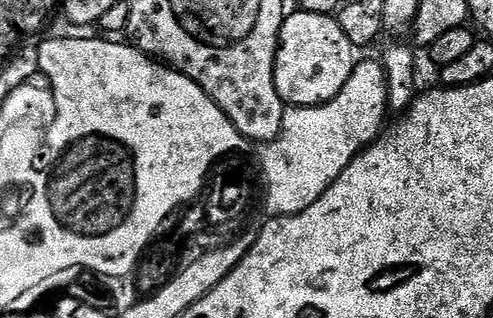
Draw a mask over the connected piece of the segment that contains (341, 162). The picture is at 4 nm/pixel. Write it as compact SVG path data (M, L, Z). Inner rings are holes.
M372 59L357 62L350 73L350 81L328 103L319 107L288 107L284 113L282 129L278 137L271 143L263 144L258 155L258 167L262 172L262 182L266 188L264 193L264 211L269 216L297 215L302 209L310 209L326 189L338 177L342 177L342 169L350 165L350 161L359 151L370 146L385 126L384 111L388 106L388 82L383 62Z

